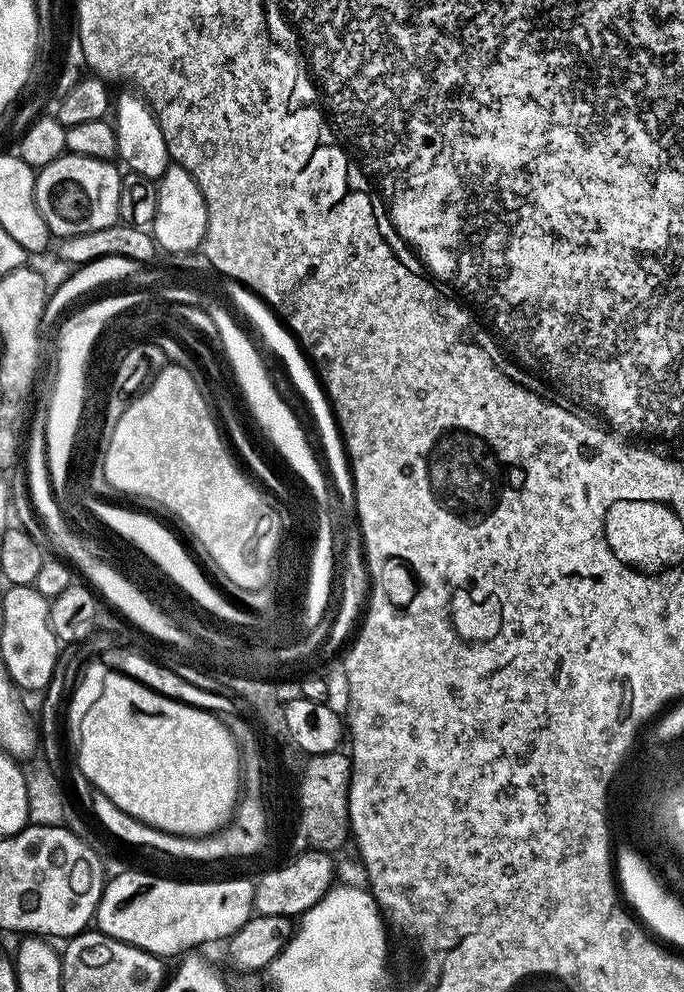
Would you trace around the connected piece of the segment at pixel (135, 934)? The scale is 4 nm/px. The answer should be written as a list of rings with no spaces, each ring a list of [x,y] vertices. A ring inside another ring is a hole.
[[[120,872],[109,879],[94,924],[110,938],[161,958],[191,953],[199,944],[227,941],[254,914],[255,883],[248,880],[163,880],[148,872]]]

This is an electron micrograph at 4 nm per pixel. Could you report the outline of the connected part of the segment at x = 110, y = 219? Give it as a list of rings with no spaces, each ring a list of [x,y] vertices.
[[[65,154],[36,172],[36,205],[53,237],[90,234],[117,223],[121,169],[112,160]]]

